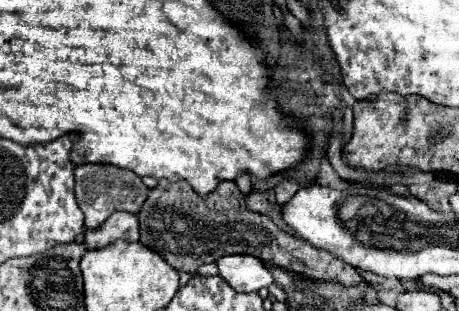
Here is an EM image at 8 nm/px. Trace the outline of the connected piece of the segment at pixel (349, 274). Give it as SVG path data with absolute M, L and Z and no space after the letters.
M162 180L148 192L146 202L138 210L140 242L154 248L172 268L188 274L196 274L202 264L210 264L226 254L252 254L260 260L272 260L286 270L306 274L318 282L334 282L342 286L366 284L356 268L344 260L296 240L280 230L268 216L248 210L244 194L232 180L220 182L214 192L202 198L202 202L204 204L198 204L198 194L186 180L178 180L174 184L166 184L166 180Z

